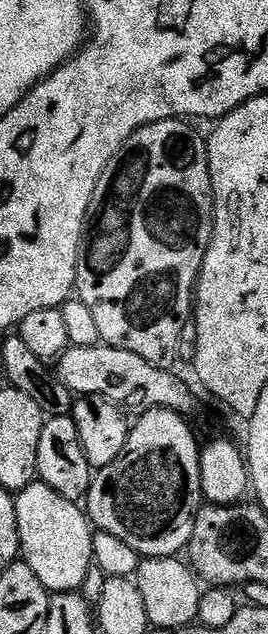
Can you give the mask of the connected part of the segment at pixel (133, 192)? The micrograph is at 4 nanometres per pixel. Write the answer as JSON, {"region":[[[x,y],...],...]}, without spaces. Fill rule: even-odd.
{"region":[[[169,119],[167,121],[153,121],[151,125],[143,125],[141,129],[137,129],[118,152],[114,155],[114,159],[110,159],[110,163],[102,171],[102,175],[98,179],[98,187],[92,196],[92,206],[88,208],[88,221],[90,224],[86,229],[86,244],[80,250],[80,258],[76,264],[76,288],[75,292],[78,294],[78,300],[86,303],[86,307],[90,307],[94,319],[98,323],[98,331],[100,332],[100,339],[103,344],[112,345],[116,349],[122,351],[134,351],[134,355],[142,355],[142,359],[146,359],[146,363],[154,363],[154,367],[162,367],[163,369],[172,369],[175,366],[176,352],[180,349],[180,340],[184,337],[184,328],[189,328],[190,322],[194,317],[194,294],[196,291],[196,282],[200,280],[200,268],[204,262],[206,251],[212,242],[212,226],[214,224],[214,202],[212,199],[212,180],[210,179],[210,167],[208,166],[208,142],[202,136],[199,137],[194,130],[188,125],[189,122],[184,119]]]}

